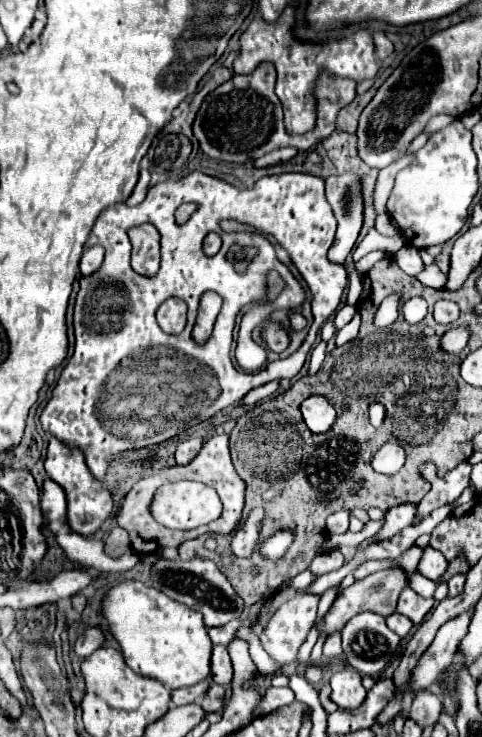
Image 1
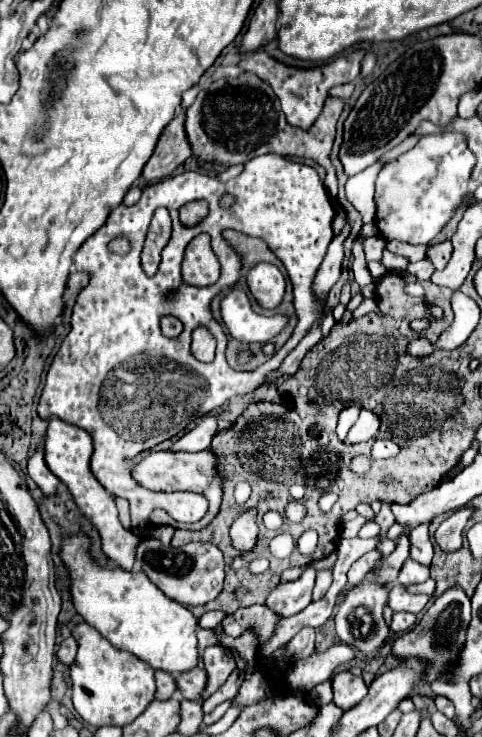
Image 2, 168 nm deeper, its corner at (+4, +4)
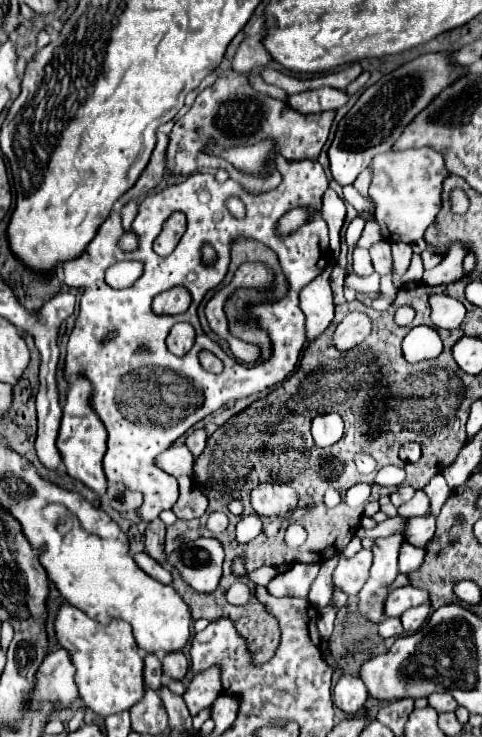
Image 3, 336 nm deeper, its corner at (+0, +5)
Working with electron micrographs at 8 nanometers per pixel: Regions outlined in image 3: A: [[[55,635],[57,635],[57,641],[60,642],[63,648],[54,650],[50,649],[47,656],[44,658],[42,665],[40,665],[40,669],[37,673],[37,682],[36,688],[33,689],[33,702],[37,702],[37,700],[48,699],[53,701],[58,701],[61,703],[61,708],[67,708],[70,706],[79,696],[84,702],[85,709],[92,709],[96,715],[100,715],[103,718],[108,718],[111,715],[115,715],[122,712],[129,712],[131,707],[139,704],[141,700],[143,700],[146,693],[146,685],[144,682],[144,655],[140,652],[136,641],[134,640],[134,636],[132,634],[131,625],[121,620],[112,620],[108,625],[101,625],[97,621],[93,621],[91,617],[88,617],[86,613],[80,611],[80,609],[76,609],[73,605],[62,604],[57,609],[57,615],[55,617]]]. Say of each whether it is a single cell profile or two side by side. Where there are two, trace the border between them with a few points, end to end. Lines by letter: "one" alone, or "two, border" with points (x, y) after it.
A: two, border (63, 648), (67, 651), (75, 667), (74, 682), (79, 695)

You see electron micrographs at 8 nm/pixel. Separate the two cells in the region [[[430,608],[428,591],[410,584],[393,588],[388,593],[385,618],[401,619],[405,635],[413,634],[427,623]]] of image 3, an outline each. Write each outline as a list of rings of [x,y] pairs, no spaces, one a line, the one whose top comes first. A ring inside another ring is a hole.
[[[411,584],[391,589],[386,598],[385,618],[400,618],[406,610],[429,603],[429,594],[425,589]]]
[[[424,603],[424,605],[412,607],[403,613],[399,619],[401,619],[405,635],[416,633],[425,626],[431,612],[430,608],[429,603]]]

